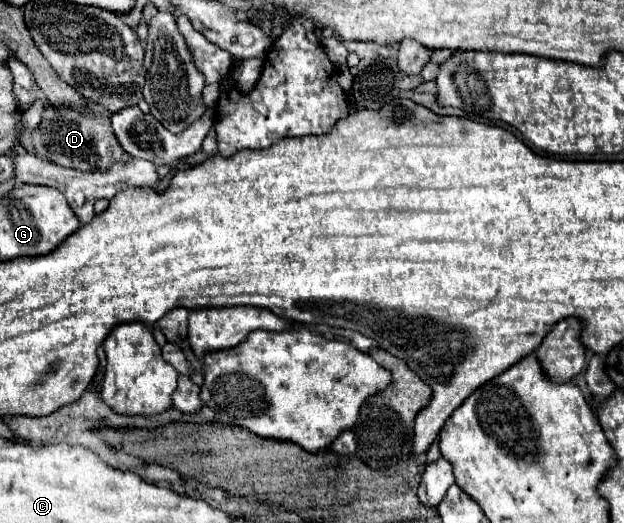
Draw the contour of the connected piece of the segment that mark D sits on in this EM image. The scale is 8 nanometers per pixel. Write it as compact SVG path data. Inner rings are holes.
M89 104L87 114L71 106L49 106L43 114L41 126L33 132L33 144L41 158L55 162L59 166L97 172L107 170L117 160L127 160L127 154L121 150L109 122L109 112L99 104Z

